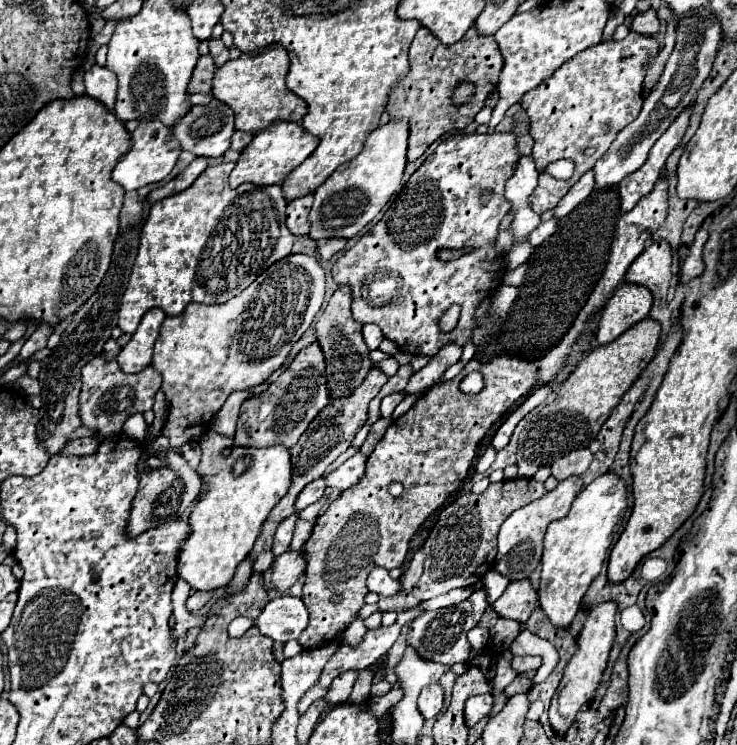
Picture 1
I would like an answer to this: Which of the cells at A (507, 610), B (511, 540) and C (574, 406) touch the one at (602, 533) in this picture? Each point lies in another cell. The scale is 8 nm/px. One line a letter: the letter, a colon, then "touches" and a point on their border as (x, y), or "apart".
A: touches (538, 598)
B: touches (557, 519)
C: apart

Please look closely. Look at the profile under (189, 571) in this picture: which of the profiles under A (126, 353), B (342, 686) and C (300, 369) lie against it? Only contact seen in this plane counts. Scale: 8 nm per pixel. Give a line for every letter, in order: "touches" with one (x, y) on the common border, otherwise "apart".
A: apart
B: apart
C: touches (260, 447)

